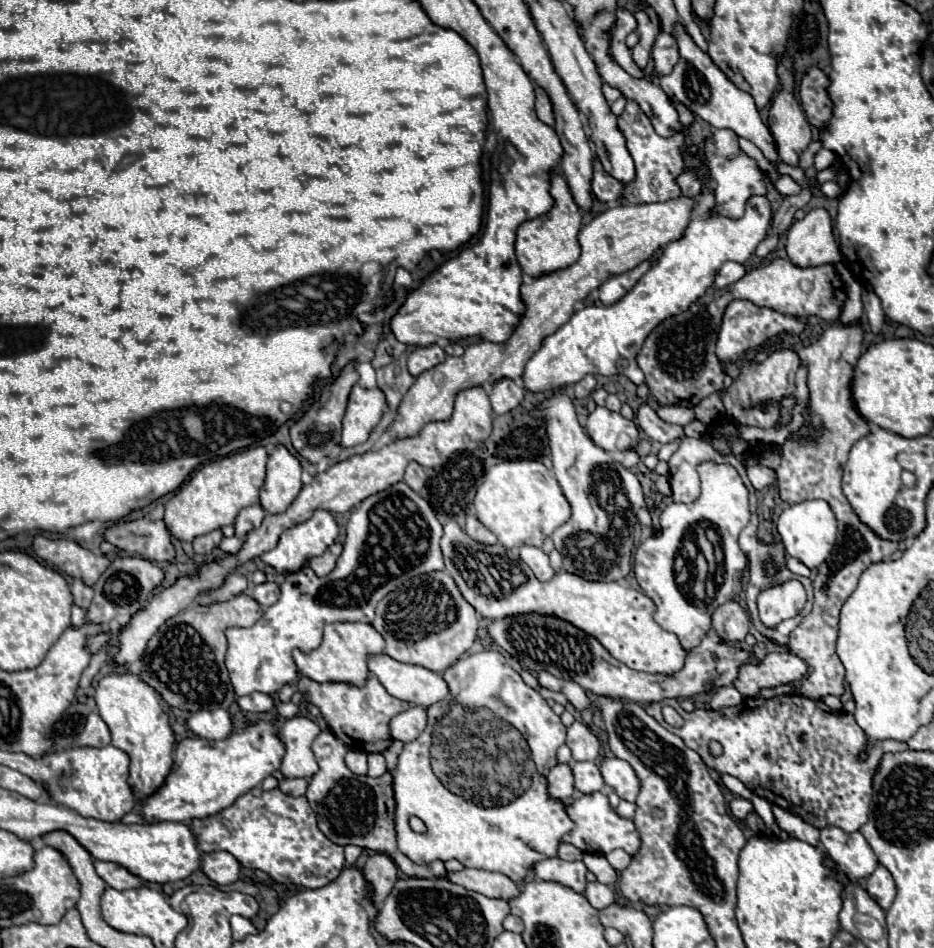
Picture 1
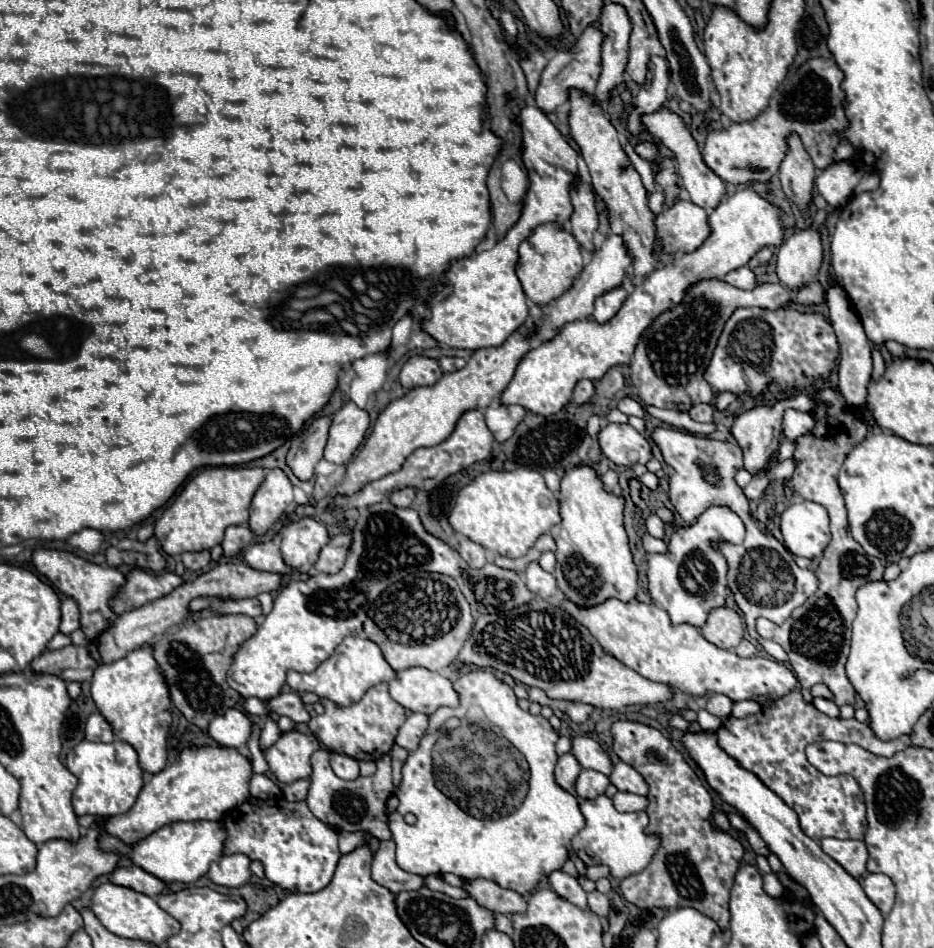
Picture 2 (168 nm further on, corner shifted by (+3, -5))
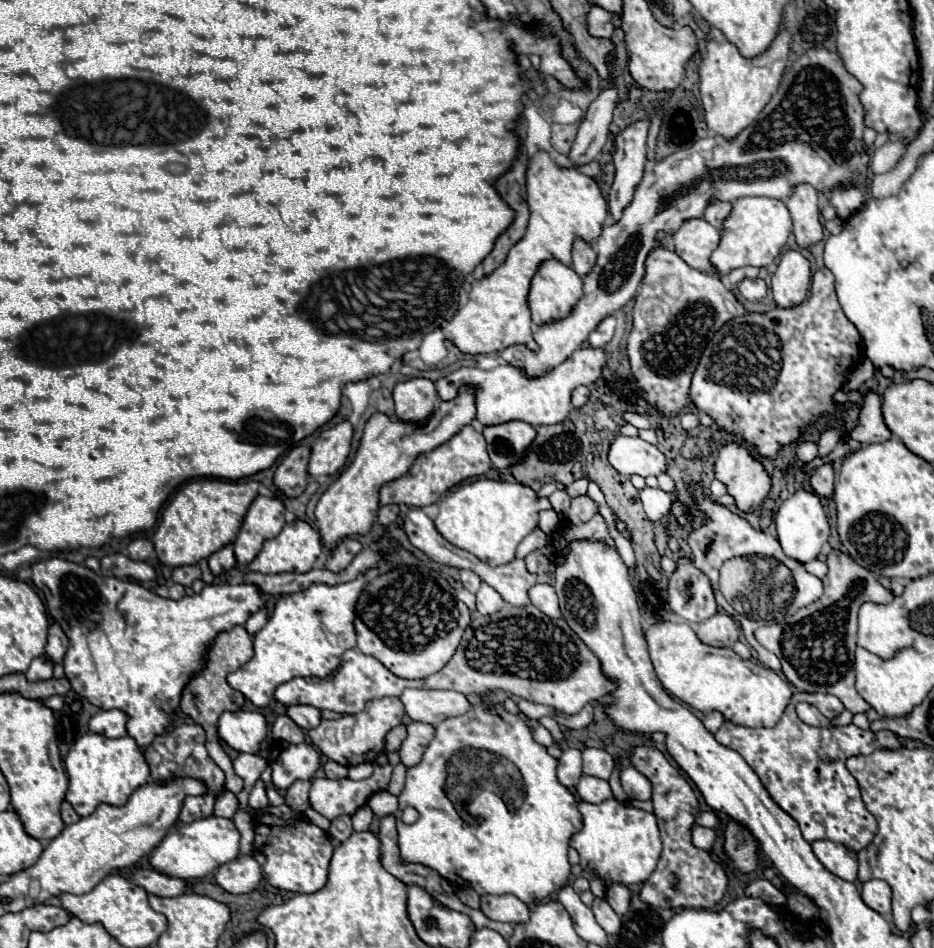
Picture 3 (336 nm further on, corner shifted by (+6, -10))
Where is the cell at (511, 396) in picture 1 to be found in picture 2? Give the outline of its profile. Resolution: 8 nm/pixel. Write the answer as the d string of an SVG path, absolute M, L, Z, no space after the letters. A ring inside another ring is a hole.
M495 403L495 405L485 409L487 427L495 435L497 443L503 443L503 441L511 439L511 435L515 433L515 429L523 421L523 417L525 417L525 409L519 407L519 405L503 407L501 403Z

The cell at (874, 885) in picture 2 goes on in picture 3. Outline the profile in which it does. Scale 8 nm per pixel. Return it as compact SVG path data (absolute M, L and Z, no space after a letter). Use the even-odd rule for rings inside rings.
M868 880L862 886L862 900L876 910L880 916L890 918L890 900L892 900L892 890L884 880Z

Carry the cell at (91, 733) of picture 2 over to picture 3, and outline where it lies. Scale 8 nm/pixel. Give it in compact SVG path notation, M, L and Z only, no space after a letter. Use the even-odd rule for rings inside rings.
M106 710L106 712L98 712L96 716L90 718L88 726L90 732L108 736L108 738L120 738L126 736L126 714L120 710Z

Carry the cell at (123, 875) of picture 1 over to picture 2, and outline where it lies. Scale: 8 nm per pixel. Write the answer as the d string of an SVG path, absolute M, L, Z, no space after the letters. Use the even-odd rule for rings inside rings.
M125 863L121 867L117 867L111 873L111 881L115 885L123 885L123 887L131 887L139 893L145 893L149 897L157 897L159 893L163 893L165 889L165 881L157 879L155 875L143 871L141 867L133 865L133 863Z

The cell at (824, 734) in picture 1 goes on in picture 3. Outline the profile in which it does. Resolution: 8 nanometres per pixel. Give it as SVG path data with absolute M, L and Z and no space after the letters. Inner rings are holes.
M796 692L784 710L782 720L774 728L748 728L726 720L718 730L718 742L732 748L748 762L772 800L800 824L806 842L834 840L858 852L870 844L878 826L874 816L866 810L858 784L846 770L844 760L856 754L872 754L874 750L896 750L902 748L902 742L892 730L880 730L876 736L854 724L844 728L808 726L796 716L796 702L816 704L822 714L840 714L844 710L842 702L832 694Z

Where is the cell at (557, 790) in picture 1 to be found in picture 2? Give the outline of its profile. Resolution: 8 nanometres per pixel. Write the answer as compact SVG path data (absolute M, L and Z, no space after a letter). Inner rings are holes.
M565 753L565 755L559 757L559 761L555 765L555 781L563 789L571 791L573 785L575 785L575 781L577 781L577 777L579 777L579 773L581 773L581 765L573 757L573 753Z

